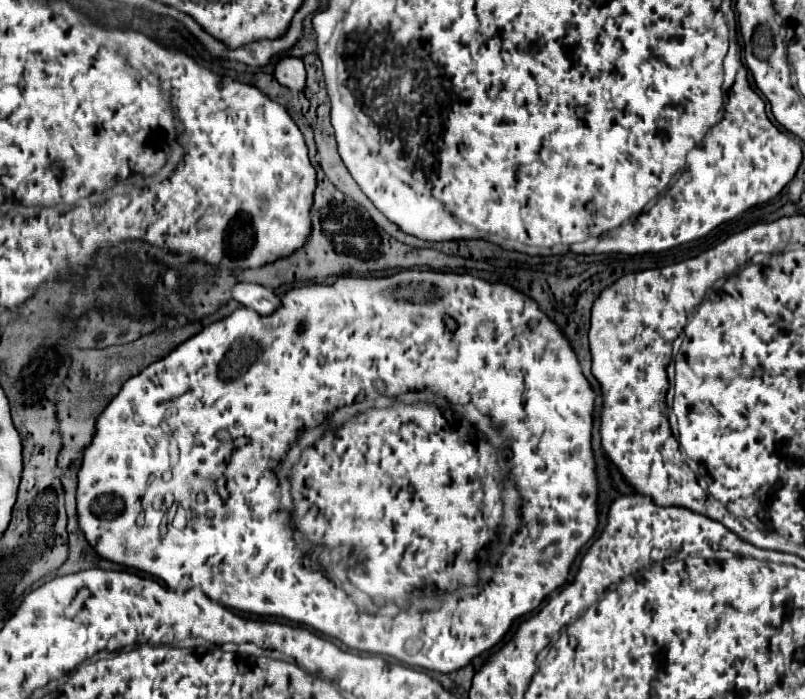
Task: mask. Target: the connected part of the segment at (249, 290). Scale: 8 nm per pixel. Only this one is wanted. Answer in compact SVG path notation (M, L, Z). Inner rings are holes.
M239 282L231 288L231 294L233 294L233 300L255 310L257 314L271 314L281 304L279 296L261 284Z

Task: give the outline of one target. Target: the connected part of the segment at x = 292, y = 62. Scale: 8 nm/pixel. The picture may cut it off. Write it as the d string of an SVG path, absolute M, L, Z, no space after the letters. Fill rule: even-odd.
M299 58L279 60L279 64L275 68L275 80L281 86L301 92L305 88L305 78L307 78L307 72L305 72L305 66L303 66L303 62Z

